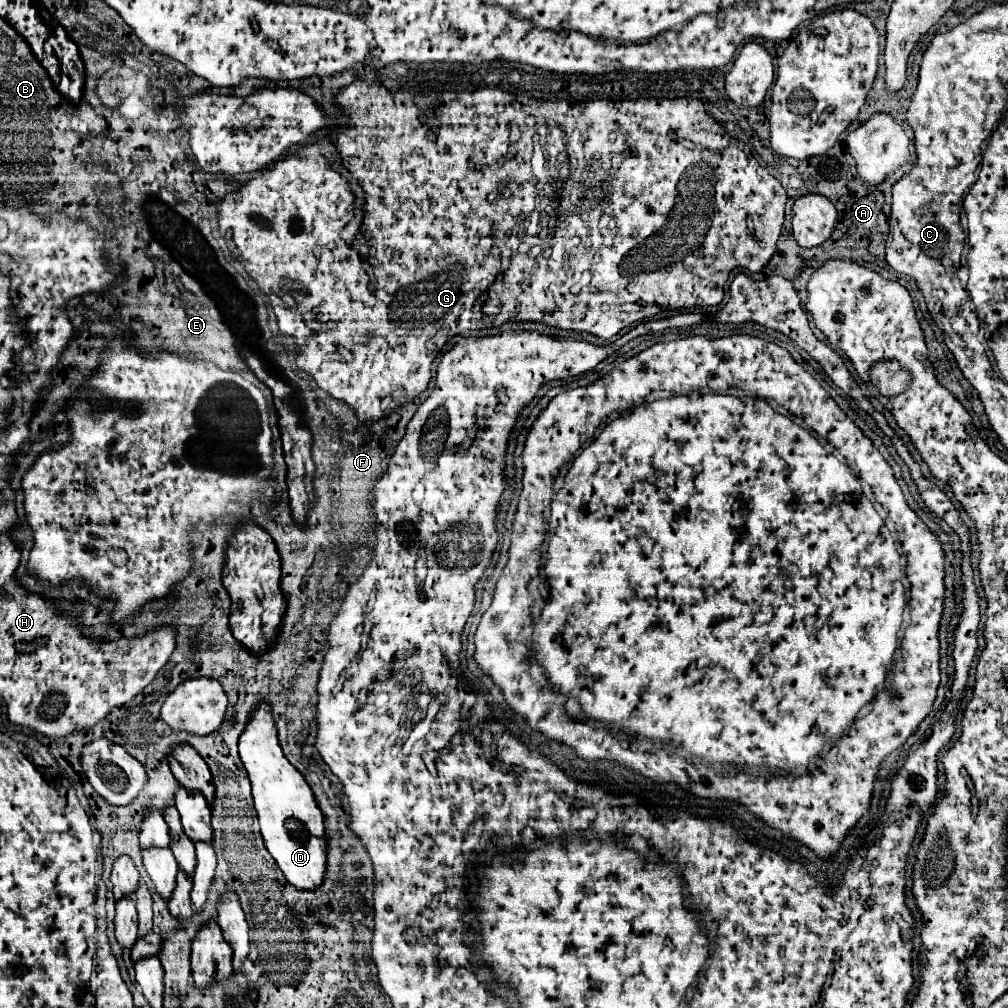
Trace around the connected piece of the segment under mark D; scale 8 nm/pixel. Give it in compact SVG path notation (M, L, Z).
M261 703L251 713L251 721L239 739L239 755L253 785L255 811L267 851L293 887L319 889L327 873L325 817L305 777L285 759L267 703Z

